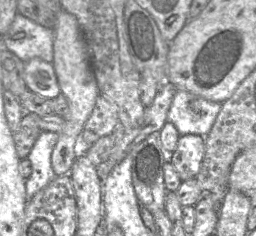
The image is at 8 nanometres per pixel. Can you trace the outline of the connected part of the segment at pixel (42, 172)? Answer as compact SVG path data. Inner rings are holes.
M42 131L35 141L28 155L32 173L25 182L27 201L56 177L51 166L51 155L58 139L59 134Z

